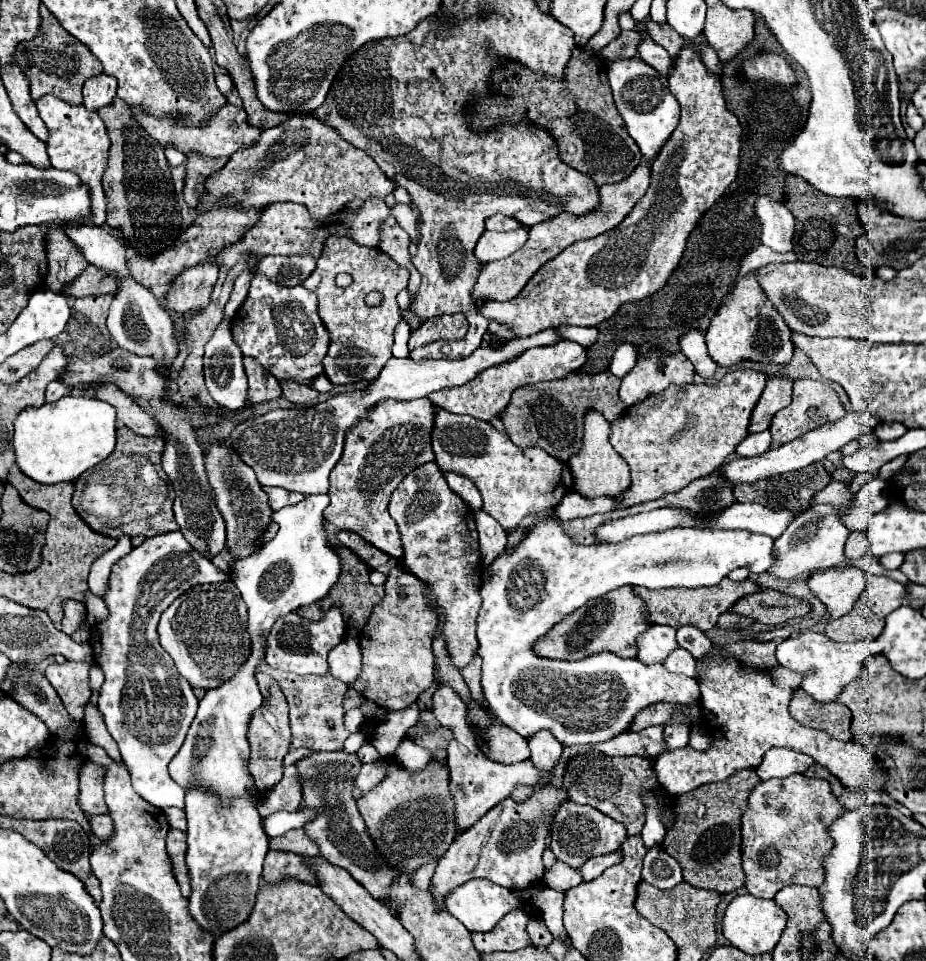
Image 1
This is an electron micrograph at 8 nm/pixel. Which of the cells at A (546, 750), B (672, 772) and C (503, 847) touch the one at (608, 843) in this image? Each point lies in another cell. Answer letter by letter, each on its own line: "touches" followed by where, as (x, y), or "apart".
A: apart
B: apart
C: touches (548, 835)

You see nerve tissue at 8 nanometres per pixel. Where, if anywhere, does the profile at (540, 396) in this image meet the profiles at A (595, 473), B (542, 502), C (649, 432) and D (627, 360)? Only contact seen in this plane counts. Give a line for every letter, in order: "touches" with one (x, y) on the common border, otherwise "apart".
A: touches (583, 429)
B: touches (536, 447)
C: touches (618, 417)
D: touches (614, 374)

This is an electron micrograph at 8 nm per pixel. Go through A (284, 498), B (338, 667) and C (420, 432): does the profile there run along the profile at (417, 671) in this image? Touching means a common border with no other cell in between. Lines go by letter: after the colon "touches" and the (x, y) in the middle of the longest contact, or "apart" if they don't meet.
A: apart
B: touches (360, 660)
C: touches (402, 569)

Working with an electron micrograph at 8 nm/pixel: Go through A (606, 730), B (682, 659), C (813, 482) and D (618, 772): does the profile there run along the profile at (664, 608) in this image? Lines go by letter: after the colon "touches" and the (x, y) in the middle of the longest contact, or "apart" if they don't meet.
A: touches (680, 587)
B: apart
C: apart
D: apart

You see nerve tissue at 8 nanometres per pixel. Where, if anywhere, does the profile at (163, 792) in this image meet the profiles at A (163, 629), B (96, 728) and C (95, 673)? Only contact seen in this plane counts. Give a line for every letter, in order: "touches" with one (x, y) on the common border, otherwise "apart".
A: touches (158, 636)
B: touches (110, 734)
C: touches (102, 682)

